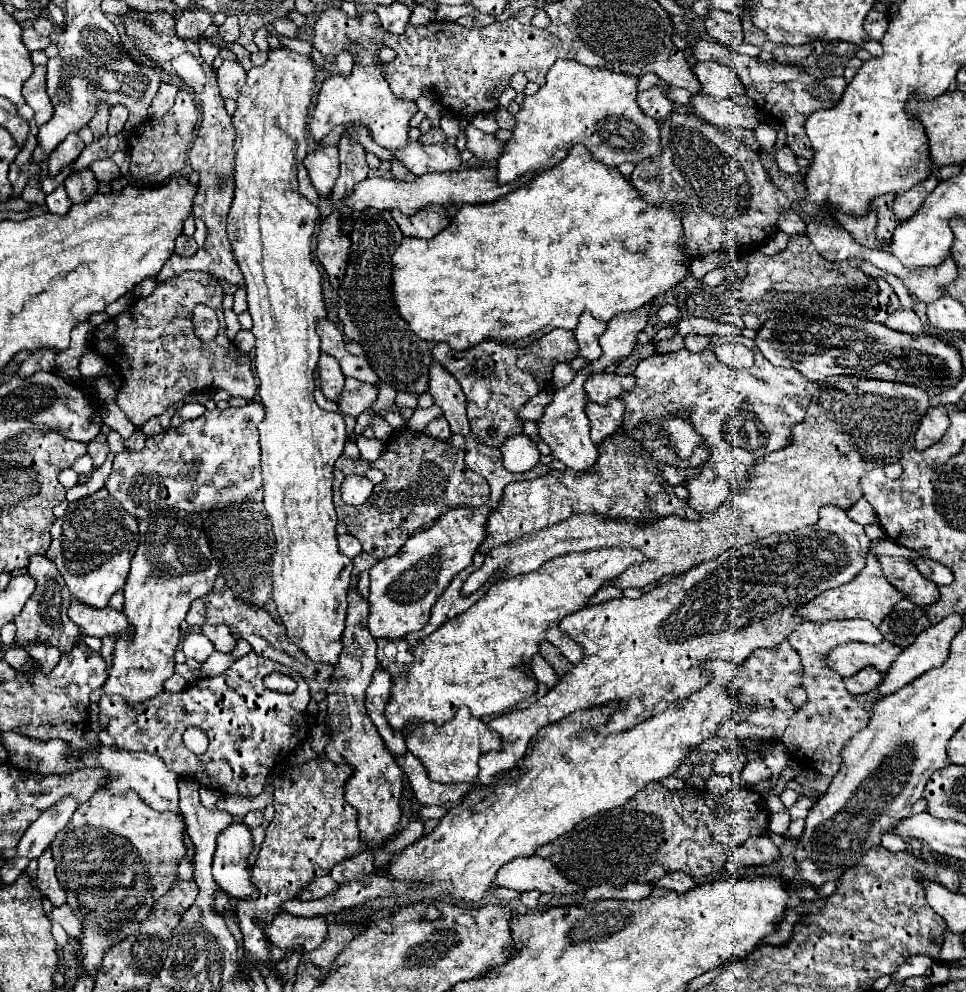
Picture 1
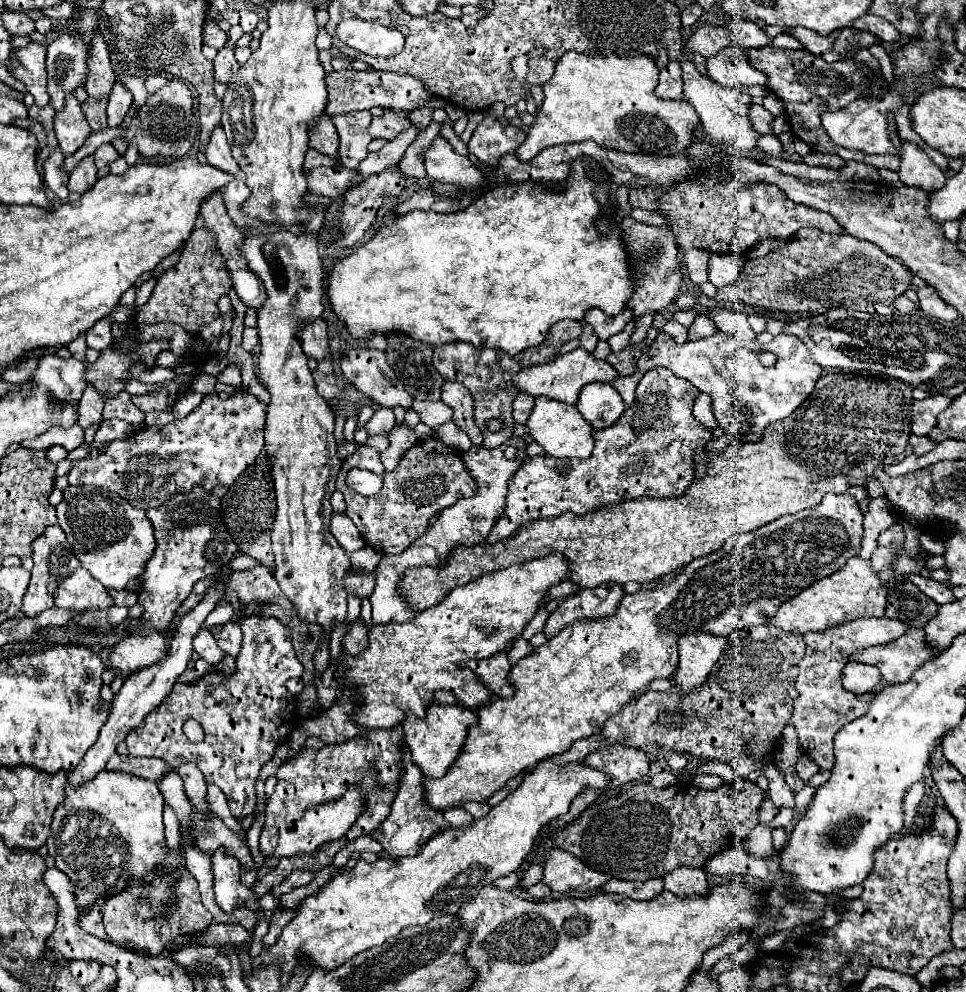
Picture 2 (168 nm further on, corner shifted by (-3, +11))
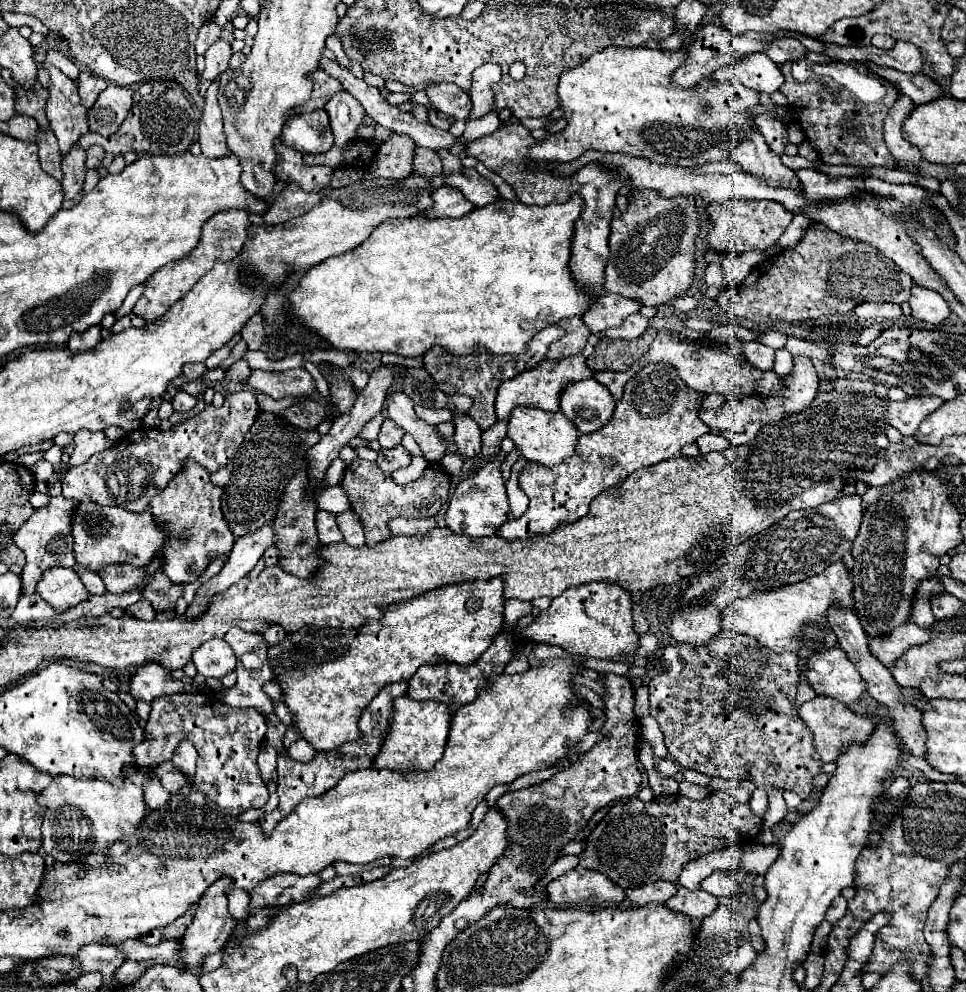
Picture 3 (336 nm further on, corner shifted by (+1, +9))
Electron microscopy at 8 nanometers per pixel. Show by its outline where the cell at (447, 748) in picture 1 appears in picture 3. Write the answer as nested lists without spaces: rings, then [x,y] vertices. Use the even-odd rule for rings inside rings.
[[[410,697],[394,699],[394,713],[380,753],[374,757],[374,769],[392,771],[428,771],[442,757],[450,729],[450,709],[438,701],[414,701]]]

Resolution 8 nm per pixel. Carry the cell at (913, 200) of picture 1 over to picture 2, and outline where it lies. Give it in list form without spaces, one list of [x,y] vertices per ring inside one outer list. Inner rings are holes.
[[[908,141],[902,145],[898,175],[904,185],[916,187],[926,193],[940,189],[940,185],[944,185],[946,181],[944,171],[922,149]]]

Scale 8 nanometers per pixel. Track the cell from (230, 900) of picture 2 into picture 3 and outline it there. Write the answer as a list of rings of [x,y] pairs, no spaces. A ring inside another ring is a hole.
[[[222,877],[204,891],[204,895],[198,901],[198,909],[194,913],[190,927],[186,927],[184,935],[180,937],[180,959],[178,959],[178,963],[184,971],[190,971],[192,975],[200,975],[204,957],[222,951],[222,947],[228,943],[228,937],[232,935],[232,931],[236,927],[236,921],[228,913],[228,897],[224,895],[224,889],[228,885],[230,885],[230,879]]]

